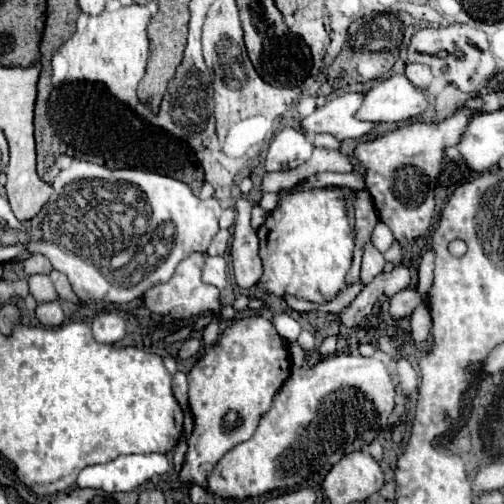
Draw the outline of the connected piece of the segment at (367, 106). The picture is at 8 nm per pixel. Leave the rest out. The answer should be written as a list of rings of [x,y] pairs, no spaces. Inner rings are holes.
[[[391,76],[365,92],[365,100],[363,100],[361,108],[357,110],[355,118],[361,118],[363,122],[373,122],[373,124],[411,120],[411,118],[417,118],[419,114],[423,114],[425,108],[429,106],[425,96],[427,96],[427,92],[415,88],[405,76]]]

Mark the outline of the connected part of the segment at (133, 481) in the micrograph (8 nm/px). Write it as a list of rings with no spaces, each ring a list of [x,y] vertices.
[[[129,454],[107,464],[87,466],[77,478],[79,488],[103,490],[107,494],[131,492],[153,476],[165,474],[169,462],[163,454]]]

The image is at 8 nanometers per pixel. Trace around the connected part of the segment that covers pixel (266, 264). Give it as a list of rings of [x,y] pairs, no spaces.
[[[321,186],[311,190],[281,190],[277,208],[267,216],[263,226],[257,230],[259,236],[259,258],[263,264],[263,274],[257,282],[261,290],[275,296],[295,296],[315,304],[333,300],[341,290],[345,290],[345,278],[349,274],[355,250],[355,236],[347,216],[347,198],[351,190],[345,186]]]

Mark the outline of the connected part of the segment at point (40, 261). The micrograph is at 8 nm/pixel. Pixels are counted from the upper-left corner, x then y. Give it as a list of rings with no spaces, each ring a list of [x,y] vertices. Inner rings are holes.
[[[31,254],[23,262],[23,270],[25,270],[27,276],[31,276],[31,274],[49,274],[53,270],[53,266],[43,254]]]

